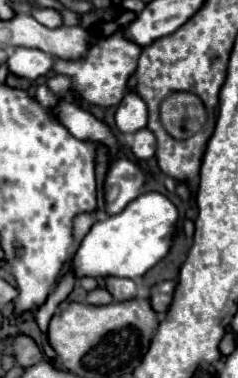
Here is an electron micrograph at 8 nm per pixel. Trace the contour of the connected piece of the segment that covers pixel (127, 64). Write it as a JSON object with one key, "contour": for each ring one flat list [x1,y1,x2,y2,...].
{"contour":[[121,28,119,32,93,42,91,48,87,50,87,56,83,56,83,60,55,58,53,72,71,76,71,96,75,98,75,102,81,108,85,108,85,110,89,110,89,106,109,108,109,106,117,106,123,100,123,96,127,94,127,80,137,70,137,60,139,60,141,50,143,48,139,44,133,44,131,40,127,40,127,36]]}

